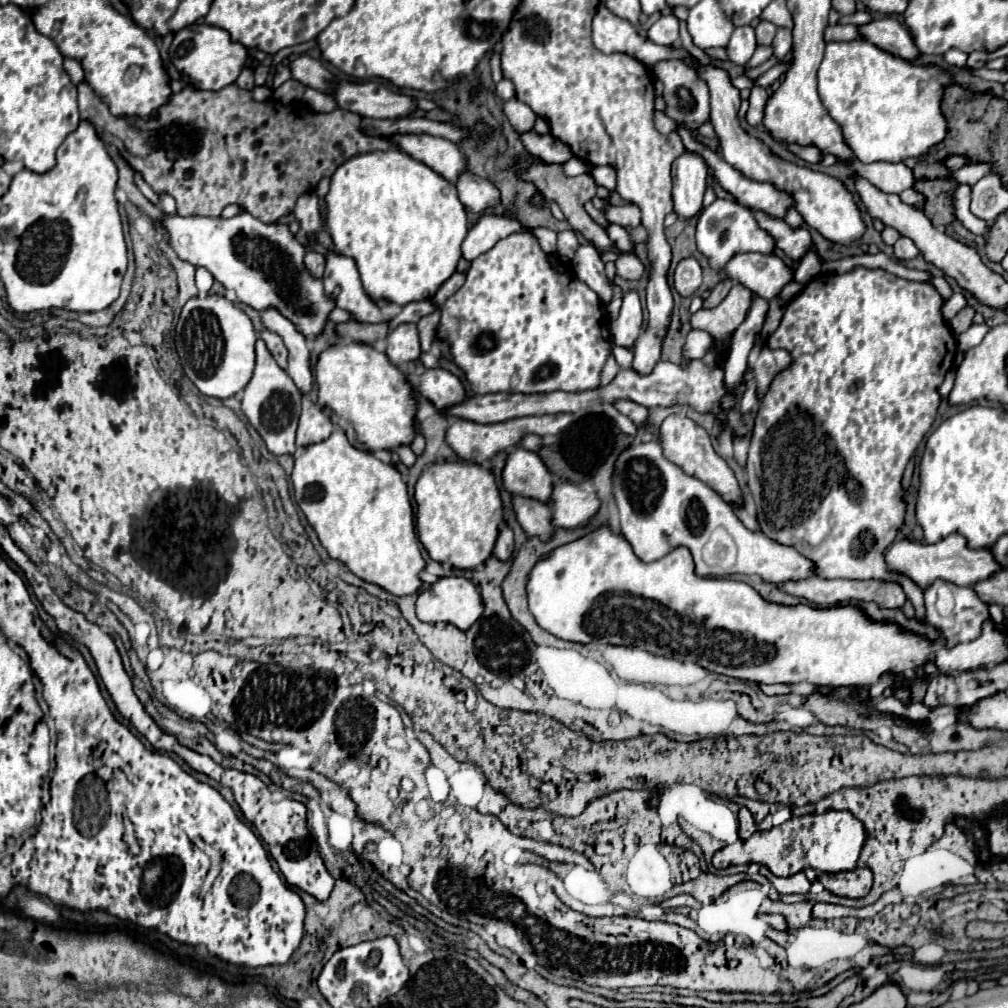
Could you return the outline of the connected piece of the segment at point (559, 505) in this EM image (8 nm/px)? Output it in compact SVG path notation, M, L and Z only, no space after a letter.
M558 482L554 486L552 496L552 512L554 526L574 530L578 526L588 526L588 522L600 512L600 498L596 492L588 492L572 482Z

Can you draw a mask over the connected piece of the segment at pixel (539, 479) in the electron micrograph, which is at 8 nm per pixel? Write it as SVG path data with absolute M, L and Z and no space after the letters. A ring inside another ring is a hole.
M514 448L508 454L502 478L504 488L512 494L536 498L540 502L548 502L548 496L552 496L554 476L550 474L550 470L536 452Z

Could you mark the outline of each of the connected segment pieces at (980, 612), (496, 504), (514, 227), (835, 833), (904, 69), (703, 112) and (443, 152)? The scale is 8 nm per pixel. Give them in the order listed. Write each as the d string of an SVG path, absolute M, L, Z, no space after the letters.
M936 584L924 590L926 600L926 618L930 624L940 628L942 636L946 636L948 646L970 642L978 638L982 622L990 616L988 604L984 604L972 588L960 588L950 584L950 592L954 594L954 610L948 616L942 616L936 610Z
M468 462L432 464L418 478L414 500L418 504L418 514L416 514L418 538L428 550L432 560L446 562L460 570L474 570L492 556L492 548L496 546L498 526L504 522L504 504L500 498L496 478L490 468L484 468L480 464L468 464Z
M482 214L462 242L462 256L472 262L480 254L488 252L500 238L520 230L524 230L524 226L504 214Z
M832 810L832 812L824 812L824 814L792 816L788 822L784 822L780 826L774 826L770 830L758 830L748 840L736 840L734 844L718 850L712 858L712 864L714 864L714 868L728 868L728 866L736 866L736 864L756 862L756 864L766 866L776 876L794 876L798 872L804 872L806 868L836 874L836 872L848 872L848 870L856 868L856 862L864 848L864 840L868 840L868 834L864 832L864 824L860 824L860 820L856 820L850 812Z
M864 38L852 42L828 42L818 70L818 94L828 114L842 126L848 146L864 164L902 162L910 156L926 156L948 134L948 120L942 112L944 90L954 84L954 76L934 64L914 64L876 48Z
M660 60L652 66L652 72L664 82L666 114L672 120L686 128L698 128L708 120L708 84L692 68L680 60Z
M396 134L392 136L392 142L394 146L402 146L402 150L412 158L426 162L426 166L454 184L466 172L466 156L458 148L458 144L446 138L436 138L430 134Z

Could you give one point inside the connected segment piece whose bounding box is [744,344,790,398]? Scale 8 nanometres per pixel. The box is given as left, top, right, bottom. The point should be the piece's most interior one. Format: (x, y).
(763, 363)

